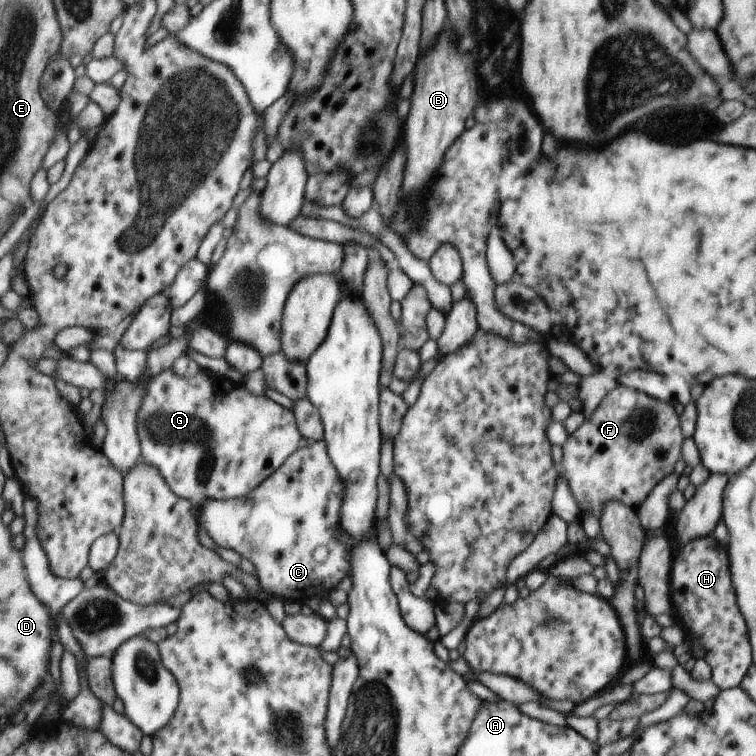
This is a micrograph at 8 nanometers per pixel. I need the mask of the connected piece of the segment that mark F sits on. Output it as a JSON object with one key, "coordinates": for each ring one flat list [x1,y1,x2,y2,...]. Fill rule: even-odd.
{"coordinates":[[617,385,599,401,599,406,593,410,593,414,585,418,575,432,569,434,565,444,561,446,562,458,557,474,562,474,566,480,580,516,588,514,599,520,603,512,601,508,609,500,621,502,636,510,651,489,669,472,674,472,677,460,680,459,683,438,679,413,674,406,641,391]]}

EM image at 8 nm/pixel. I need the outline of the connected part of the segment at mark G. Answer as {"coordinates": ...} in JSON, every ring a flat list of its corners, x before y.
{"coordinates":[[119,344,114,353,119,377,145,388,145,400,139,410,142,458,149,466,161,470,163,478,181,494,181,498,193,500,195,504,207,498,227,500,247,496,251,490,263,485,265,479,297,450,301,436,293,413,267,396,255,396,243,383,233,383,225,377,219,382,221,376,217,372,203,368,191,378,181,378,171,369,149,378,145,376,148,351,129,350]]}

